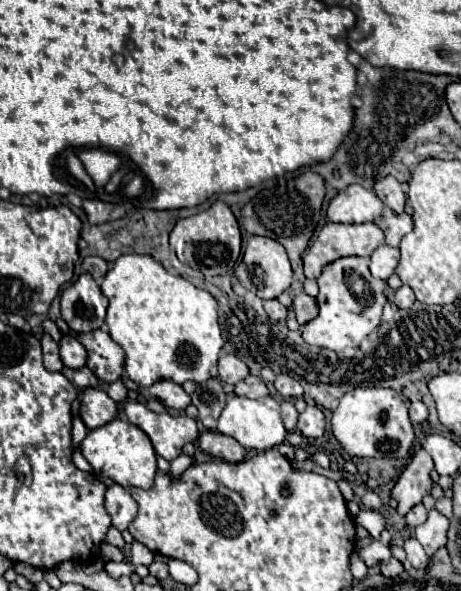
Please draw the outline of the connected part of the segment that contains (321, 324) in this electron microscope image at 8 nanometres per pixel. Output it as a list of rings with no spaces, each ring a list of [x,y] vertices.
[[[342,257],[328,267],[318,279],[320,293],[318,301],[318,317],[302,325],[302,339],[308,345],[318,345],[330,351],[342,351],[346,347],[358,347],[360,341],[370,335],[382,317],[382,307],[386,303],[388,283],[382,279],[374,279],[368,271],[368,257]]]

